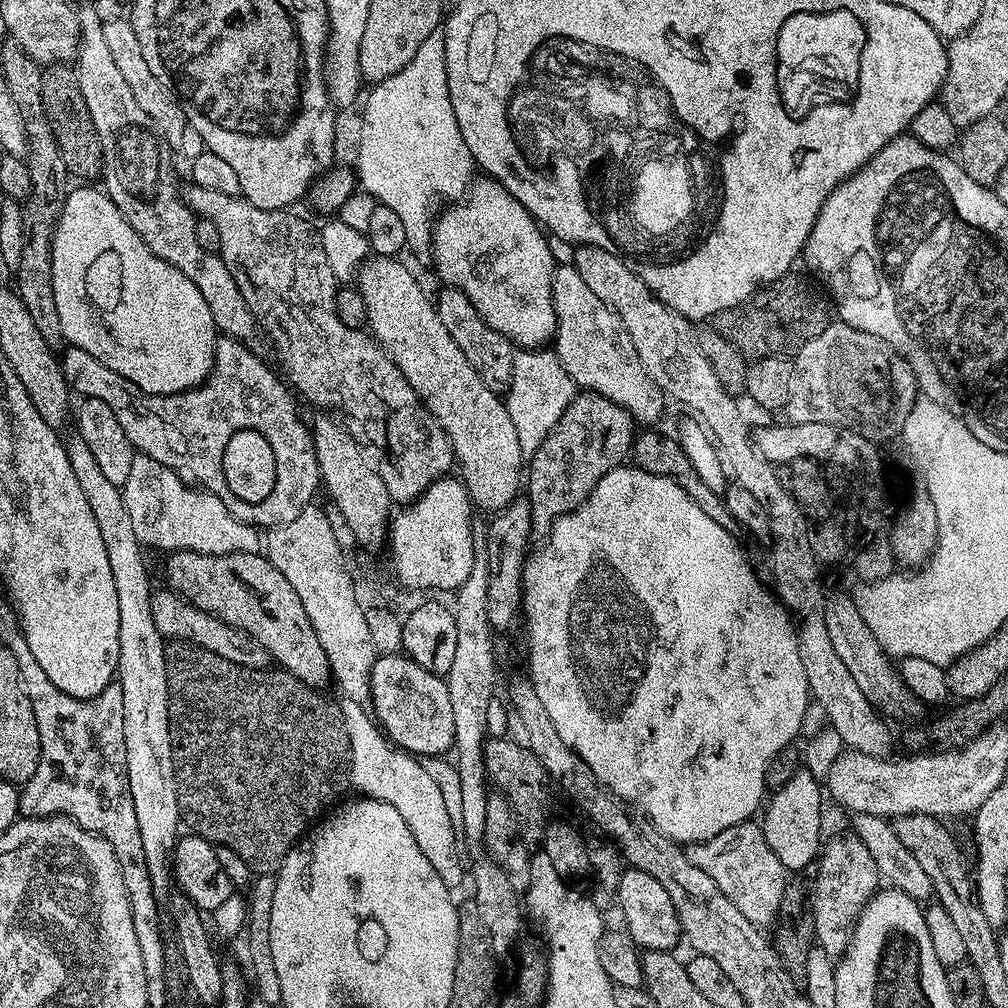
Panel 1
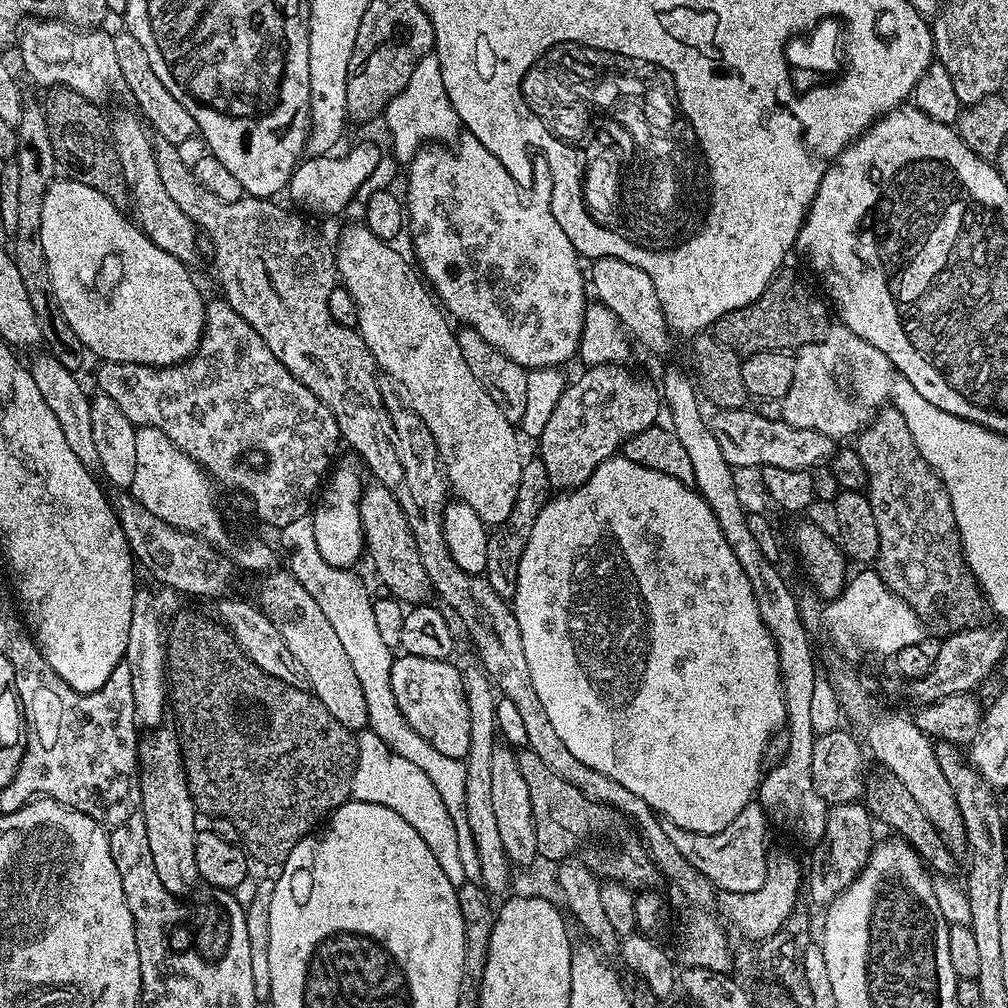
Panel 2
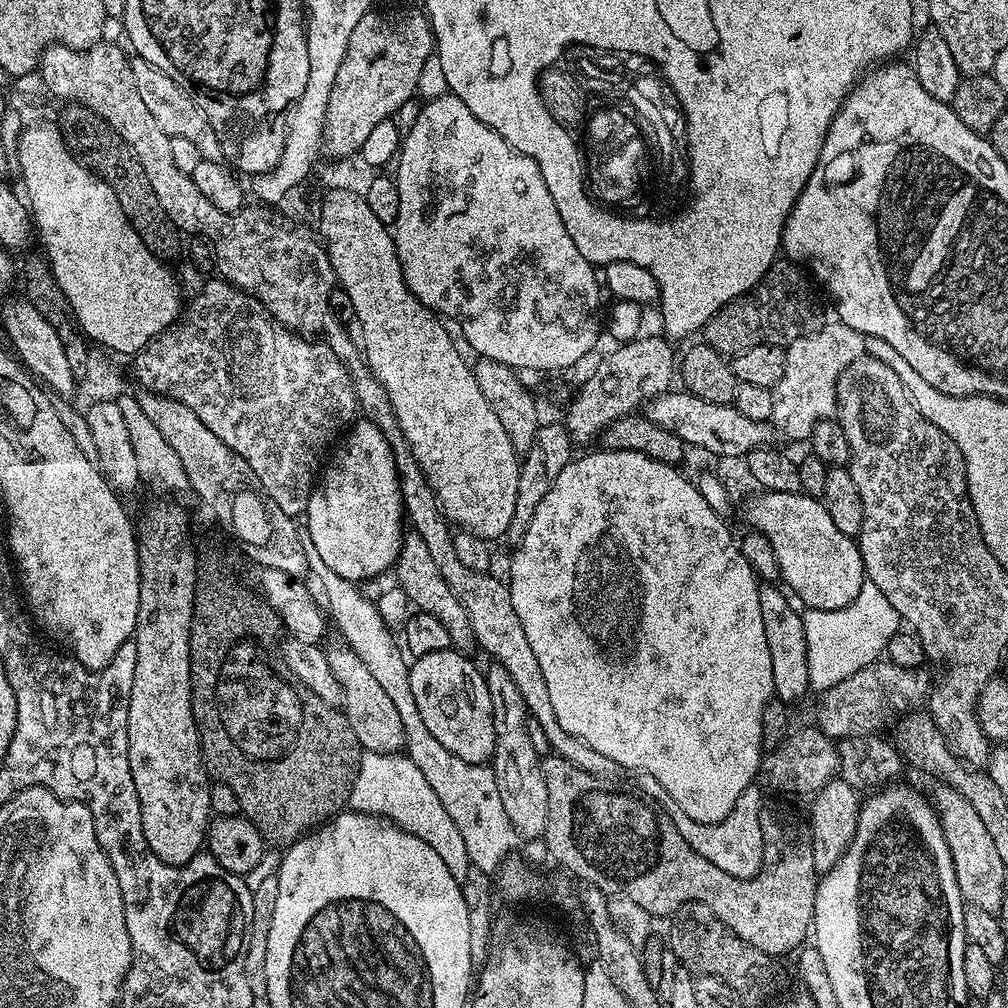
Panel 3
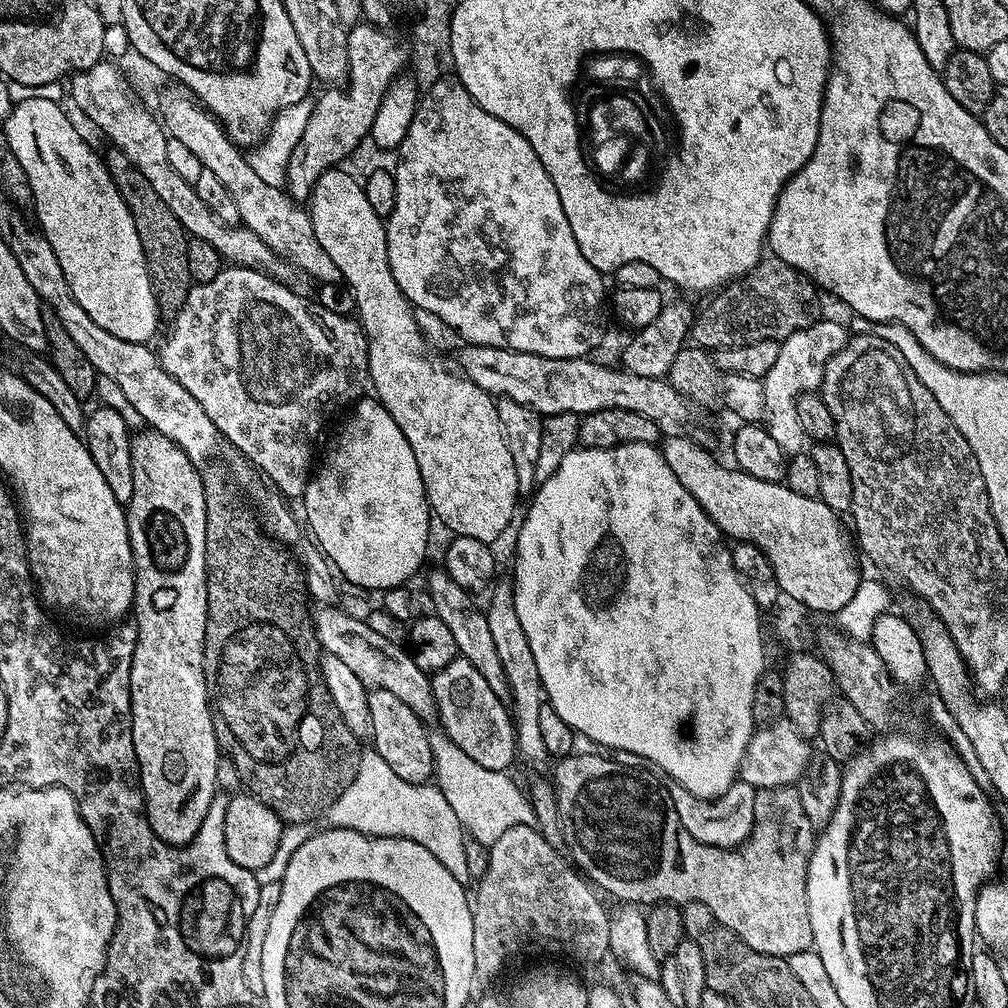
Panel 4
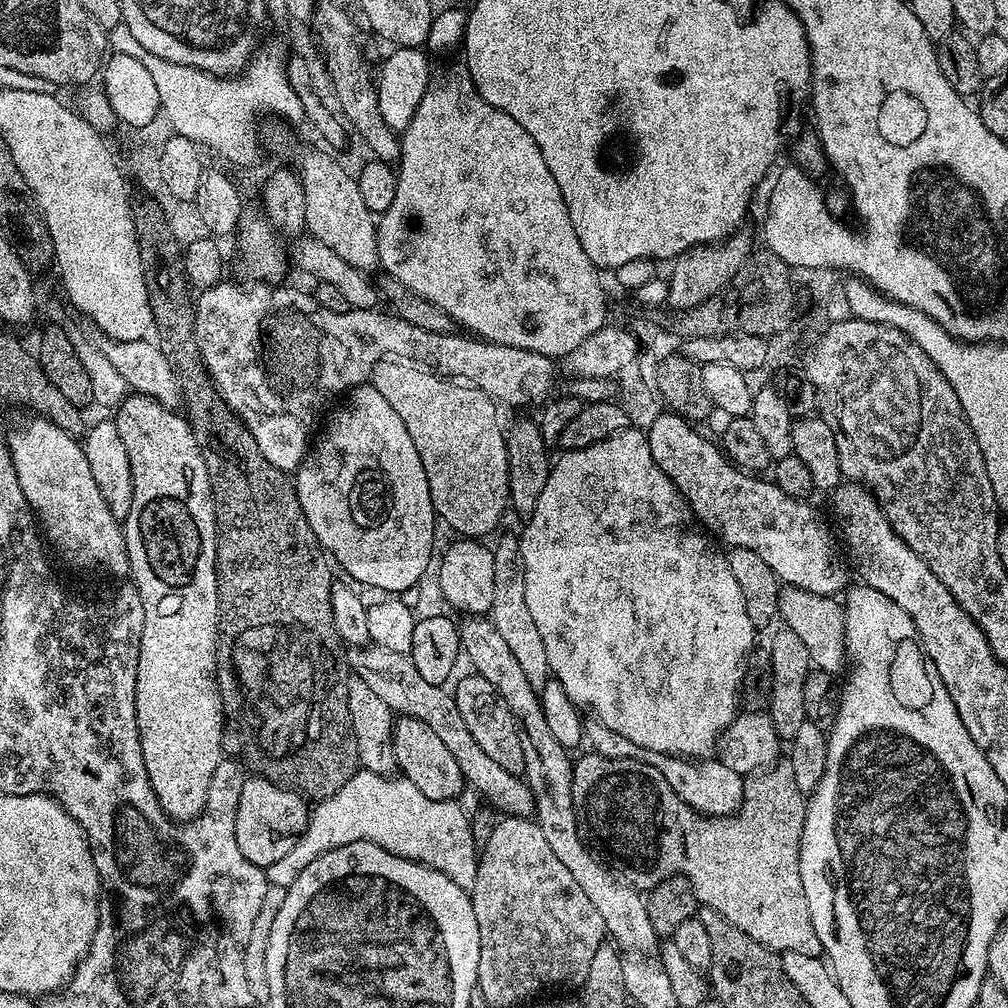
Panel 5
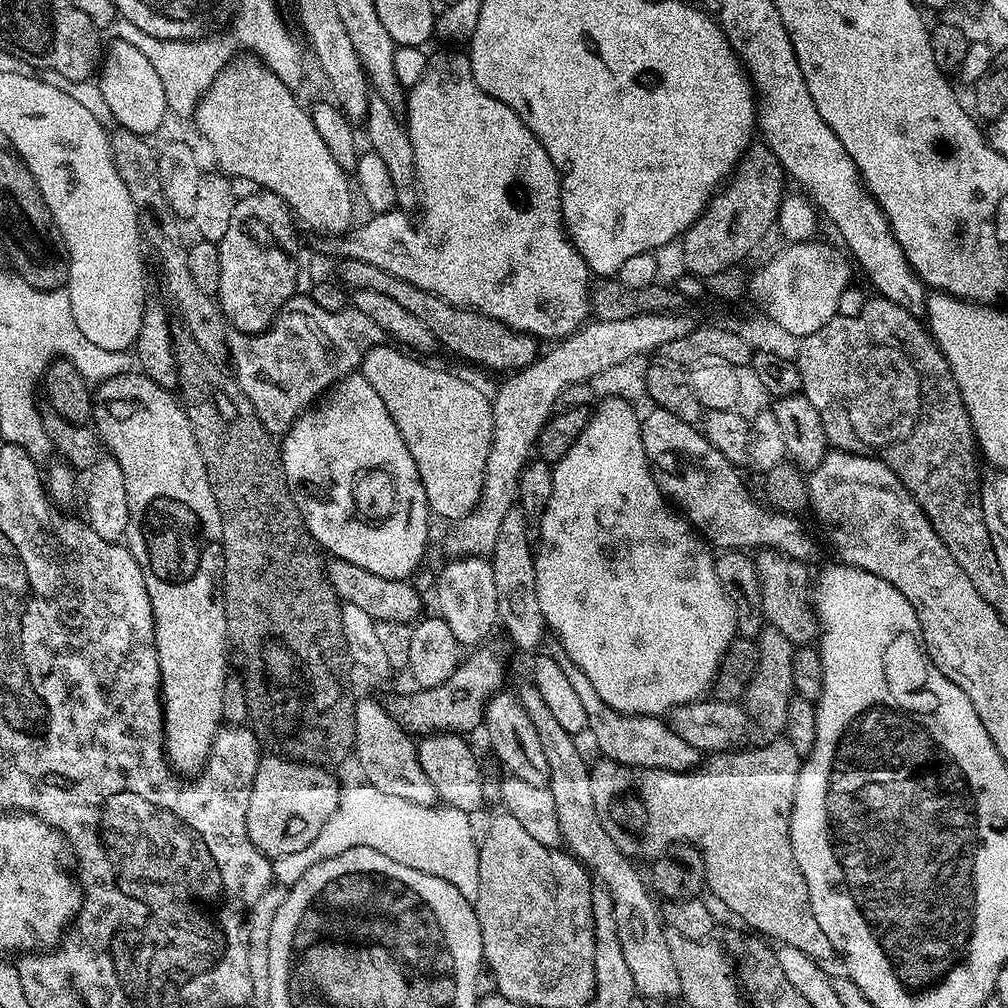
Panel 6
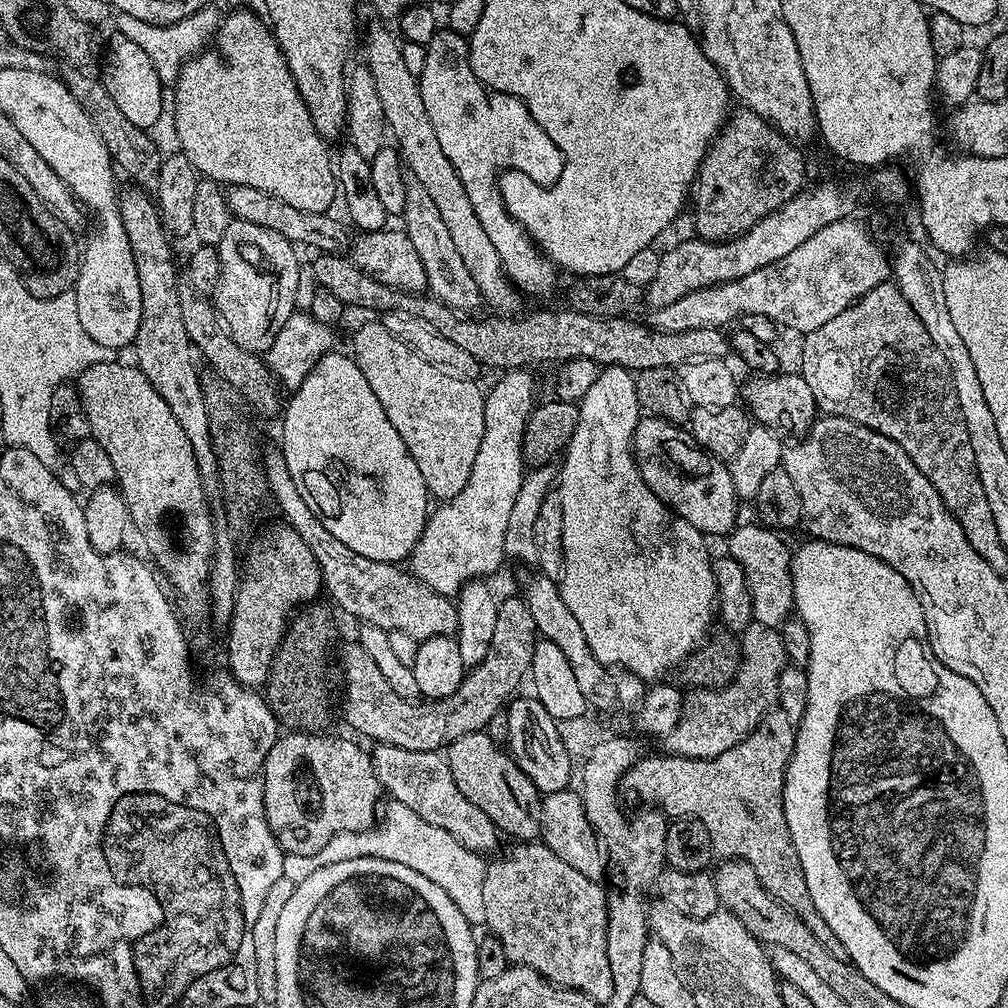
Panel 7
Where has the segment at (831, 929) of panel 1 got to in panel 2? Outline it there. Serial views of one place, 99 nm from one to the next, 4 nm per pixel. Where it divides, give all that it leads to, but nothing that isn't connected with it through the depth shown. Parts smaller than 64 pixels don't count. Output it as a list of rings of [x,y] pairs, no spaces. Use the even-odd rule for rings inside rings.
[[[863,803],[834,804],[829,807],[826,818],[826,830],[822,838],[811,849],[812,869],[806,872],[806,892],[812,895],[812,900],[821,906],[831,904],[835,896],[841,896],[860,876],[861,870],[866,866],[868,856],[872,853],[874,837],[872,837],[874,819]]]

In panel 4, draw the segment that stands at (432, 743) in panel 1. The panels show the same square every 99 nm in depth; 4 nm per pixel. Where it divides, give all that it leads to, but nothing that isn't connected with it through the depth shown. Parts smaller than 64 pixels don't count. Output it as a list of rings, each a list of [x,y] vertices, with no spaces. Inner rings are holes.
[[[462,658],[450,661],[442,670],[438,670],[431,677],[434,702],[436,703],[436,714],[439,727],[443,733],[453,740],[454,744],[467,755],[474,759],[478,765],[489,770],[508,772],[511,769],[512,759],[517,759],[516,751],[516,728],[512,722],[512,713],[509,705],[490,690],[490,682],[470,666]]]

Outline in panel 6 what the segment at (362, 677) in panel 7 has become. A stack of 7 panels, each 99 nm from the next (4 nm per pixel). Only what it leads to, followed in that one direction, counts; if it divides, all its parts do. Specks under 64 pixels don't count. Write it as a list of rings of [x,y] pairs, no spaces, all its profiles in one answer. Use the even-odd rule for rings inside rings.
[[[485,642],[461,659],[460,664],[442,682],[433,688],[420,688],[409,696],[396,696],[387,701],[386,707],[391,716],[404,727],[404,731],[416,738],[433,734],[468,734],[481,727],[484,707],[488,701],[505,687],[504,659],[508,652],[500,644]]]

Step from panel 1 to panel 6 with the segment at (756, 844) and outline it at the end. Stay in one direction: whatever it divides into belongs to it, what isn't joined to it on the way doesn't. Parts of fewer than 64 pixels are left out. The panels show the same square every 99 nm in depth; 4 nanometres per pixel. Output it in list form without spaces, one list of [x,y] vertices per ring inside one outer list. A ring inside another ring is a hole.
[[[552,642],[546,648],[547,655],[551,656],[554,662],[566,674],[567,681],[574,686],[583,709],[586,710],[588,719],[587,731],[592,732],[596,744],[600,747],[599,755],[605,760],[613,760],[626,766],[642,766],[643,768],[661,768],[671,772],[691,772],[693,768],[701,763],[702,753],[686,738],[678,738],[671,727],[659,716],[626,716],[623,712],[615,712],[602,698],[598,698],[598,690],[590,683],[590,678],[578,670],[578,666],[566,654],[566,650],[558,642]]]

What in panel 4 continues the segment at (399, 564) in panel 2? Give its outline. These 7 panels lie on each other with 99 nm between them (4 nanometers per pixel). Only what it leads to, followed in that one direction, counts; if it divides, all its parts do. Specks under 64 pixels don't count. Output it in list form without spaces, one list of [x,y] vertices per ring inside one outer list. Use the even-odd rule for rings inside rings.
[[[443,570],[432,572],[426,581],[426,587],[432,599],[432,610],[435,616],[450,629],[450,635],[454,637],[456,651],[486,682],[490,682],[490,690],[498,694],[502,701],[509,699],[508,683],[506,674],[502,670],[502,662],[498,658],[498,649],[494,647],[494,638],[490,635],[490,622],[487,611],[483,607],[476,605],[477,597],[473,593],[467,592],[454,578],[450,578]]]

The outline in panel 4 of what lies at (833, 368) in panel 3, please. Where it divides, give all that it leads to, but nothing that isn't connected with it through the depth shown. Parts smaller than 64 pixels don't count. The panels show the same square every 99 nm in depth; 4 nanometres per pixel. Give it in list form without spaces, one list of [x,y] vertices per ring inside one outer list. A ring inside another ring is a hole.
[[[817,318],[810,326],[790,334],[786,339],[780,341],[778,358],[774,366],[763,376],[763,401],[765,412],[762,419],[762,426],[782,446],[782,450],[789,454],[796,454],[806,444],[806,437],[802,425],[798,423],[798,410],[796,409],[796,398],[803,392],[815,392],[820,387],[826,362],[838,351],[850,335],[836,320],[824,320]]]

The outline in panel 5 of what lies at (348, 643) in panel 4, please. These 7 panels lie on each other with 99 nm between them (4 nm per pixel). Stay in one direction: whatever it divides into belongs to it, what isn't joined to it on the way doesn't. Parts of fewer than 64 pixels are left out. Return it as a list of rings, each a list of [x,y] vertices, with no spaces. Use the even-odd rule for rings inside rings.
[[[366,644],[351,647],[347,651],[346,662],[355,677],[364,681],[366,686],[382,699],[382,702],[390,706],[393,713],[424,721],[453,755],[454,762],[458,763],[459,772],[464,776],[465,783],[470,788],[478,790],[501,811],[500,813],[526,817],[533,815],[535,811],[533,795],[530,794],[528,784],[518,777],[517,773],[503,770],[502,766],[498,766],[498,762],[492,761],[483,753],[478,742],[471,737],[466,722],[463,721],[453,693],[443,685],[428,682],[426,678],[423,678],[422,674],[415,669],[411,655]]]

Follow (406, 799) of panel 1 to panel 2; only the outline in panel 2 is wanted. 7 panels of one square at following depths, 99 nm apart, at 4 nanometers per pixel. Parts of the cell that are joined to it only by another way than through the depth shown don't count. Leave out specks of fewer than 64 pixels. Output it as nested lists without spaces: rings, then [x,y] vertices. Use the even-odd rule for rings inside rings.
[[[371,730],[361,731],[358,736],[358,758],[352,779],[351,799],[390,806],[394,814],[402,814],[402,818],[406,818],[406,822],[410,822],[410,826],[418,830],[422,842],[430,846],[430,851],[434,858],[438,858],[438,866],[442,866],[446,878],[450,878],[450,882],[457,886],[465,883],[461,855],[458,854],[458,832],[441,795],[434,790],[433,783],[422,770],[392,752],[382,738]]]

